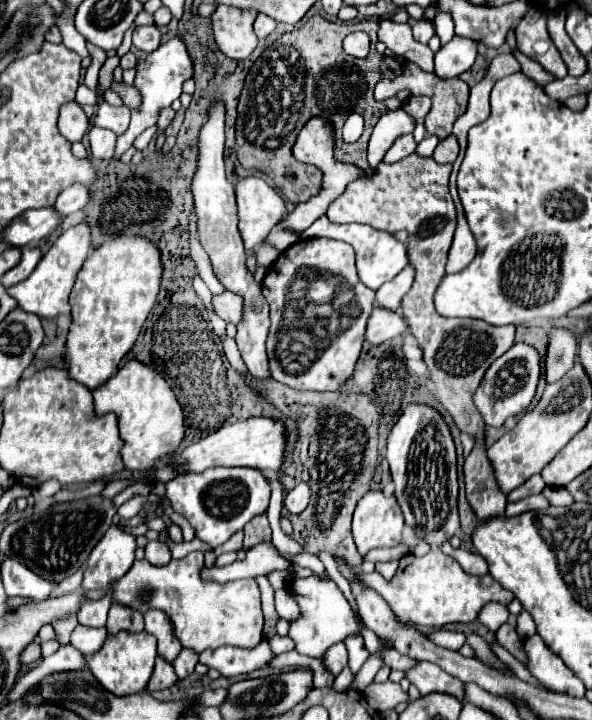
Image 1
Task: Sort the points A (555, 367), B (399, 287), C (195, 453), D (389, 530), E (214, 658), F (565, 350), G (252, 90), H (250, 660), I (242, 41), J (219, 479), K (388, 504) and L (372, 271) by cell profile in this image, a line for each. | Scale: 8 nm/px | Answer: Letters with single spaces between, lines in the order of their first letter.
A F
B
C
D K
E H
G
I
J
L

